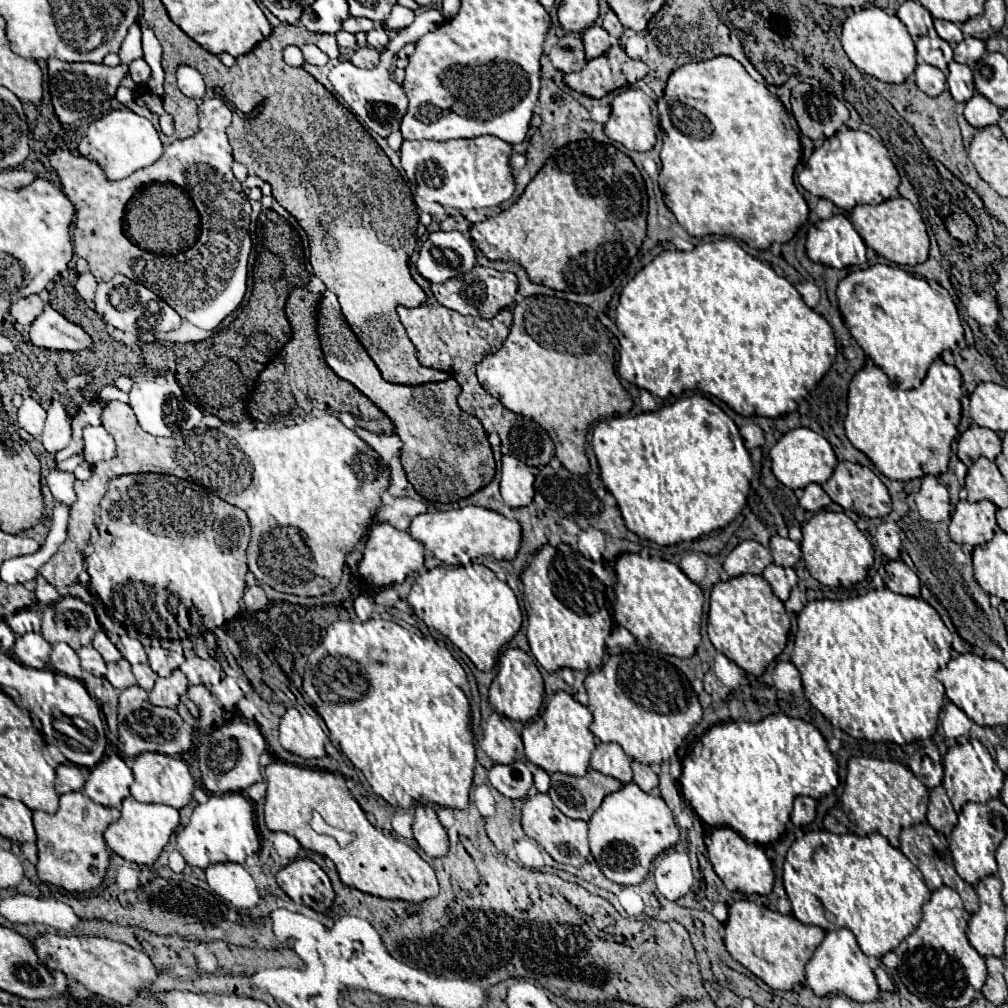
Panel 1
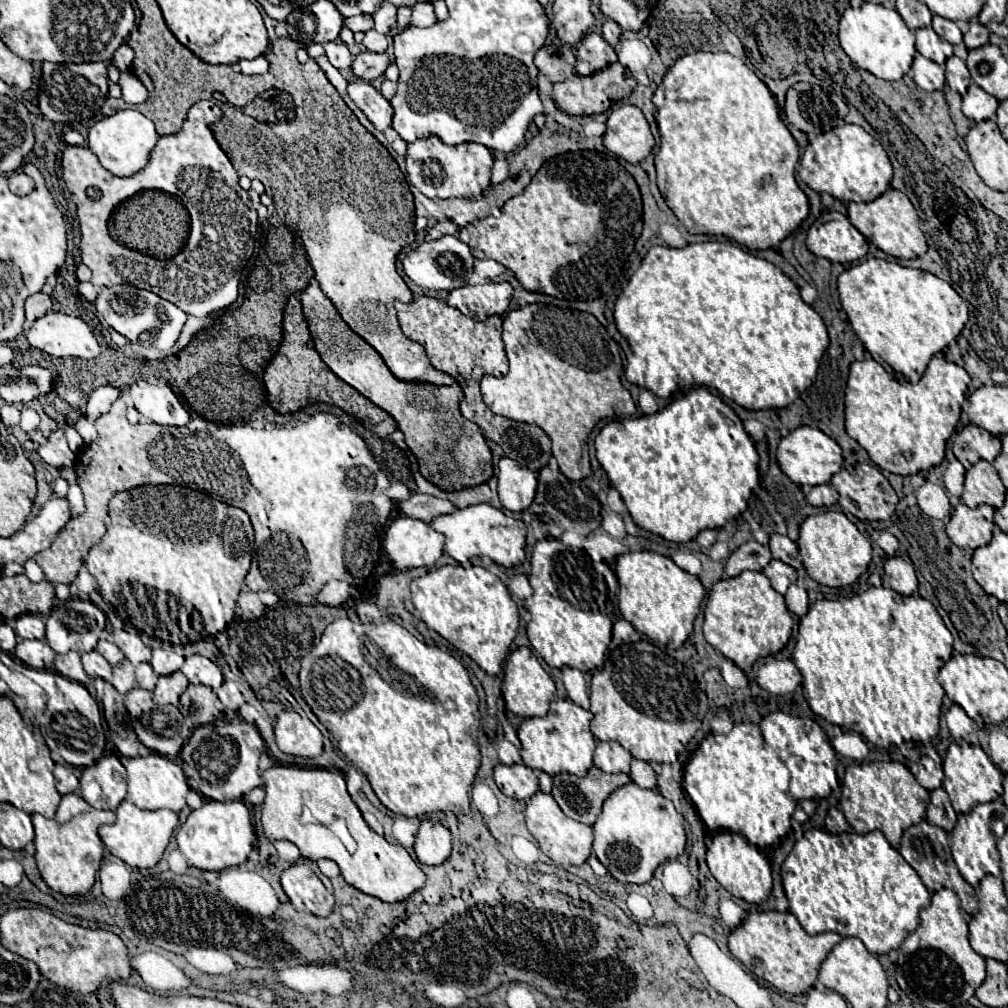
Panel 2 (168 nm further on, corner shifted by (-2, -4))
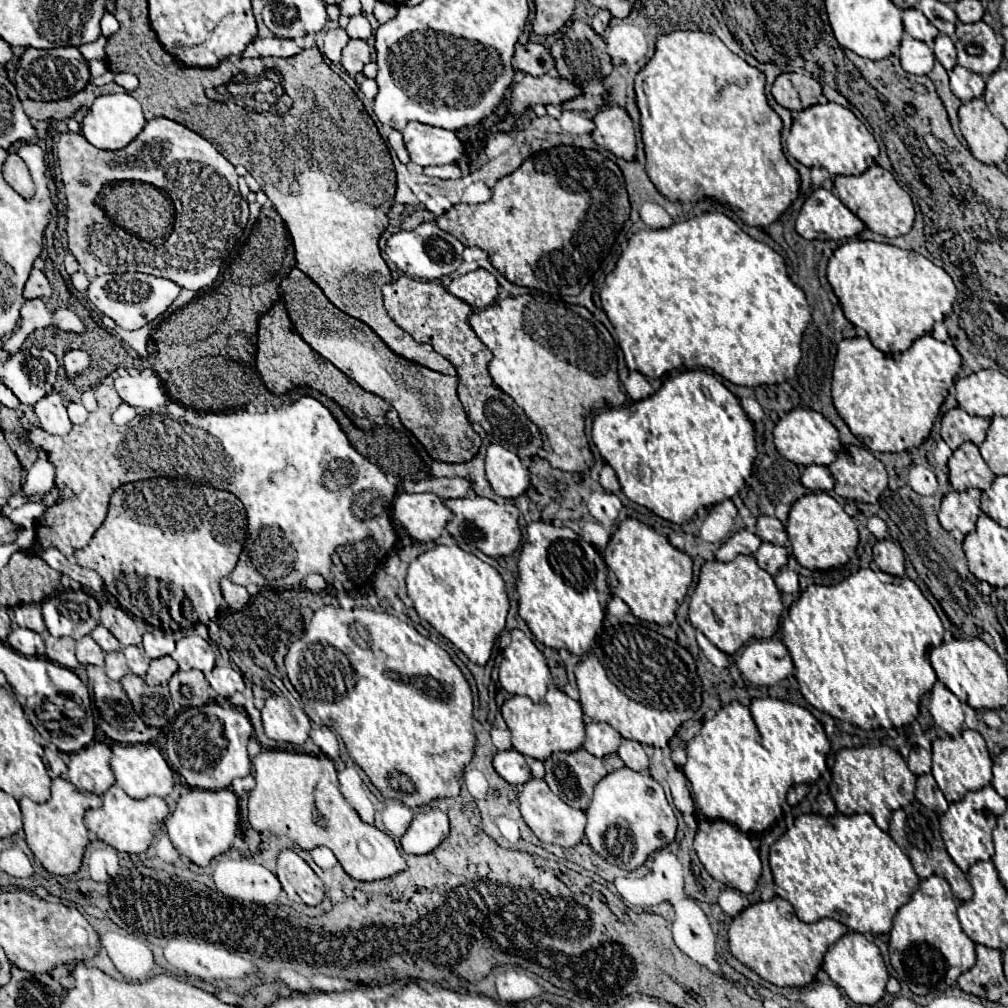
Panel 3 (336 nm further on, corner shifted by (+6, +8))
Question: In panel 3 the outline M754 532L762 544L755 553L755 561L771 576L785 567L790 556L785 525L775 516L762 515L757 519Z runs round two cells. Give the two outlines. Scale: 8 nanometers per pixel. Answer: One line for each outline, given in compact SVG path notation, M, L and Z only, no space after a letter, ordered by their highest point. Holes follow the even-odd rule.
M762 515L757 520L754 532L761 541L780 545L781 547L789 547L785 525L777 517Z
M762 542L755 553L755 561L757 561L760 568L774 576L782 567L786 566L789 556L790 551L788 547Z

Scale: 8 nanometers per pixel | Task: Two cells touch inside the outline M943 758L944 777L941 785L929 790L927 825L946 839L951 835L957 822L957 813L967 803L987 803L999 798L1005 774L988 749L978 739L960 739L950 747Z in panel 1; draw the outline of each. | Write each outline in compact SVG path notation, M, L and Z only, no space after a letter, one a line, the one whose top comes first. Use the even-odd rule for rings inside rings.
M960 739L947 751L943 758L944 777L941 785L946 790L956 814L967 803L984 804L999 798L1005 774L978 739Z
M942 785L929 790L928 802L927 825L948 839L956 826L957 814Z

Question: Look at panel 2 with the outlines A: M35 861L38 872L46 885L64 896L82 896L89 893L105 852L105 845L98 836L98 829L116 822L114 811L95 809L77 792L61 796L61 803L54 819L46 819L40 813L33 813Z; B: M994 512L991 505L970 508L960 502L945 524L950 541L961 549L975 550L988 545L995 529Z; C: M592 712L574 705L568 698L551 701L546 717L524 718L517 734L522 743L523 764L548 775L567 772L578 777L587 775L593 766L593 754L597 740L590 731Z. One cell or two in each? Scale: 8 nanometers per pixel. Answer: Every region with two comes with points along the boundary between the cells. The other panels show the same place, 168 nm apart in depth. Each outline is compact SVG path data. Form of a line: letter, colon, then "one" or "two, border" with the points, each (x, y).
A: one
B: one
C: one

